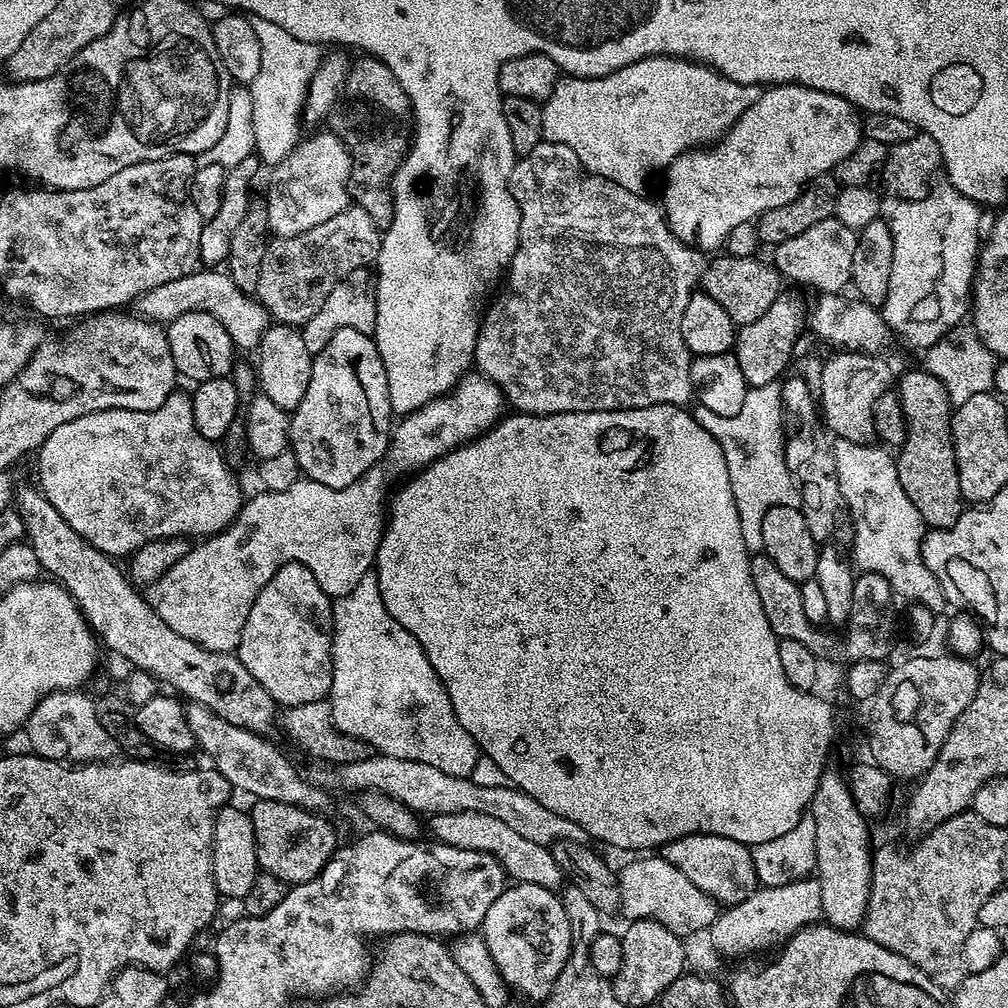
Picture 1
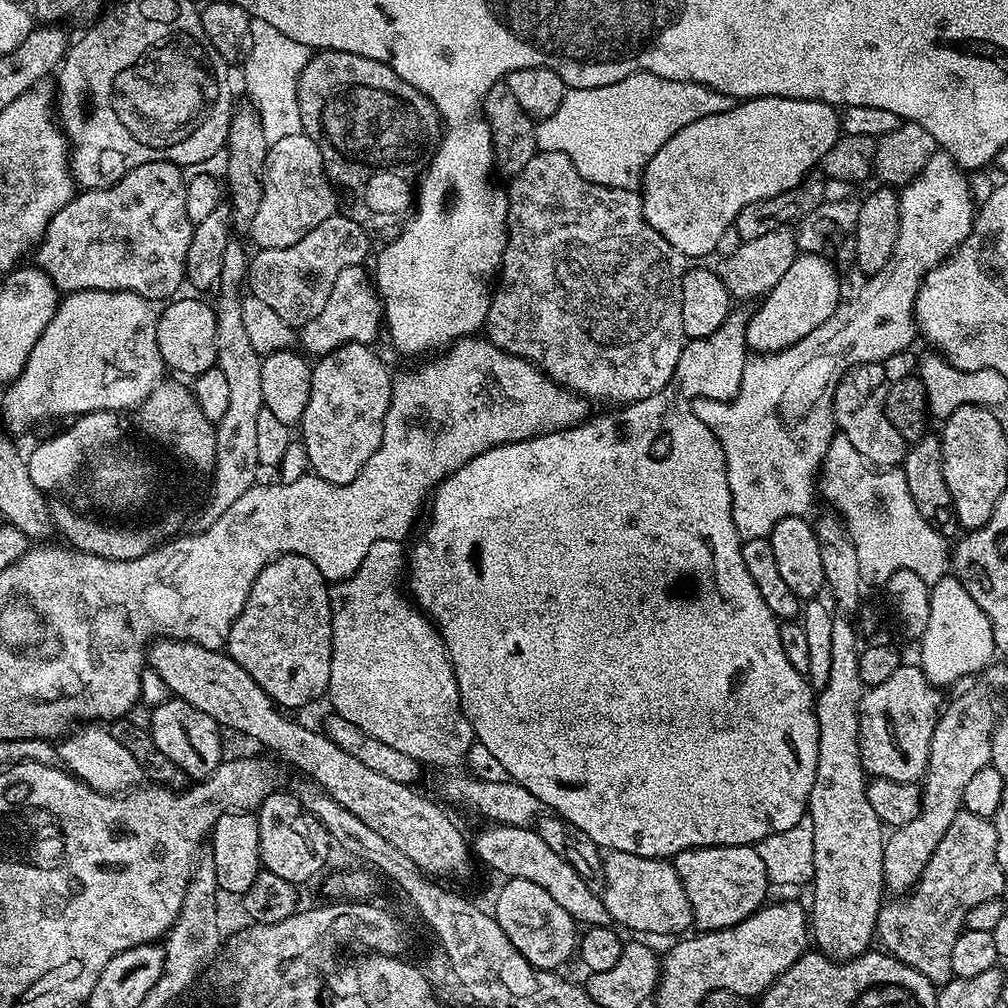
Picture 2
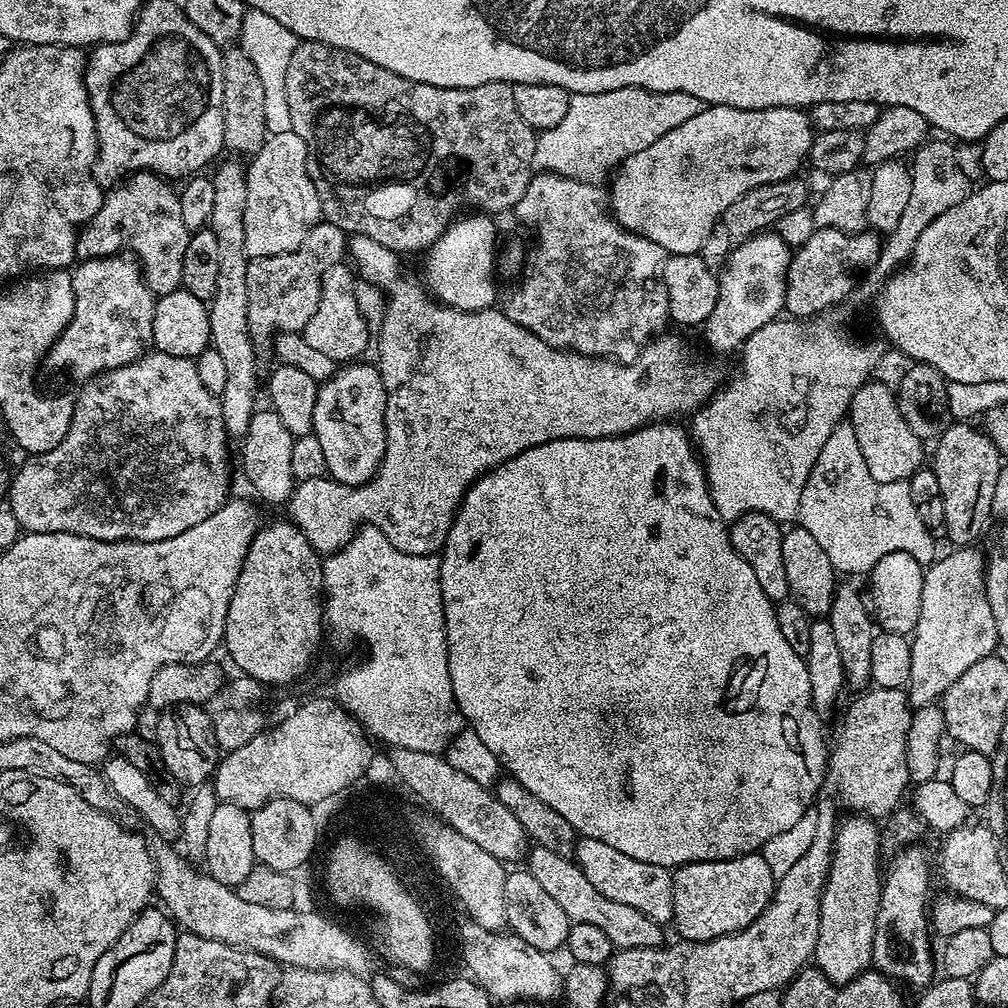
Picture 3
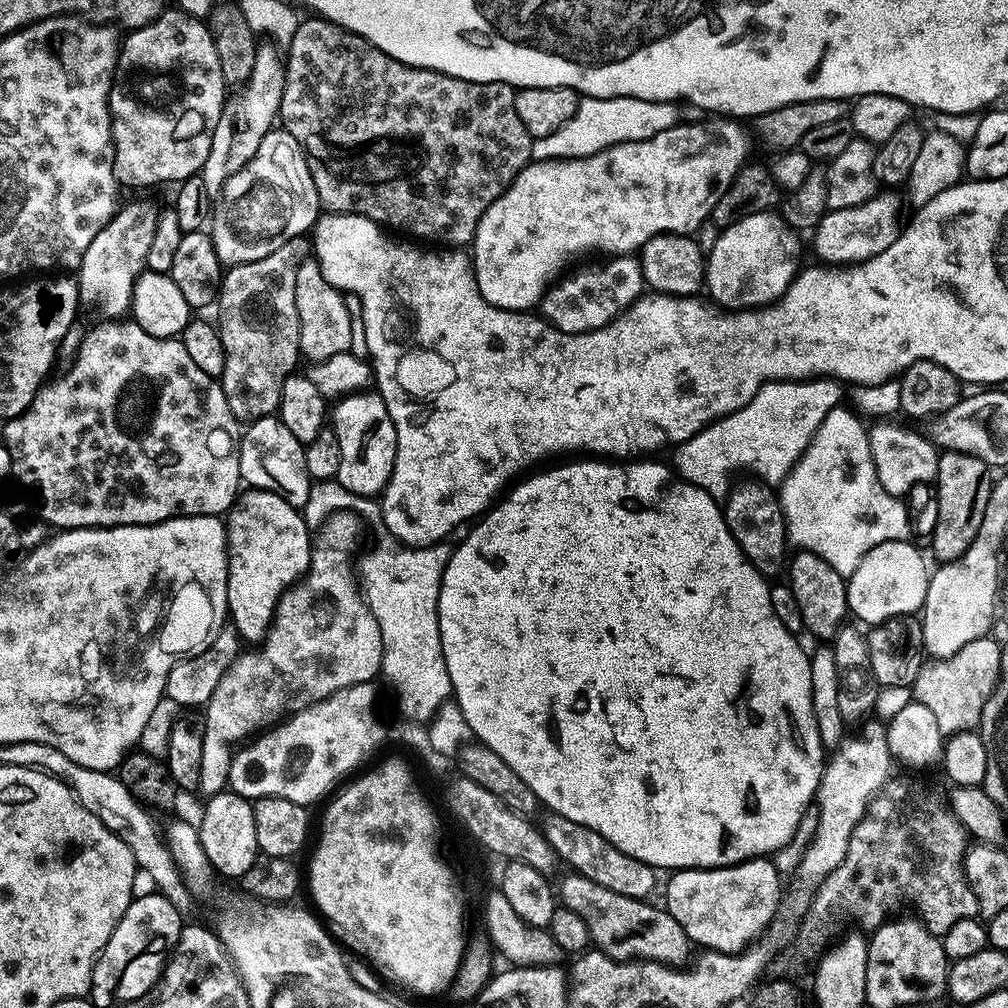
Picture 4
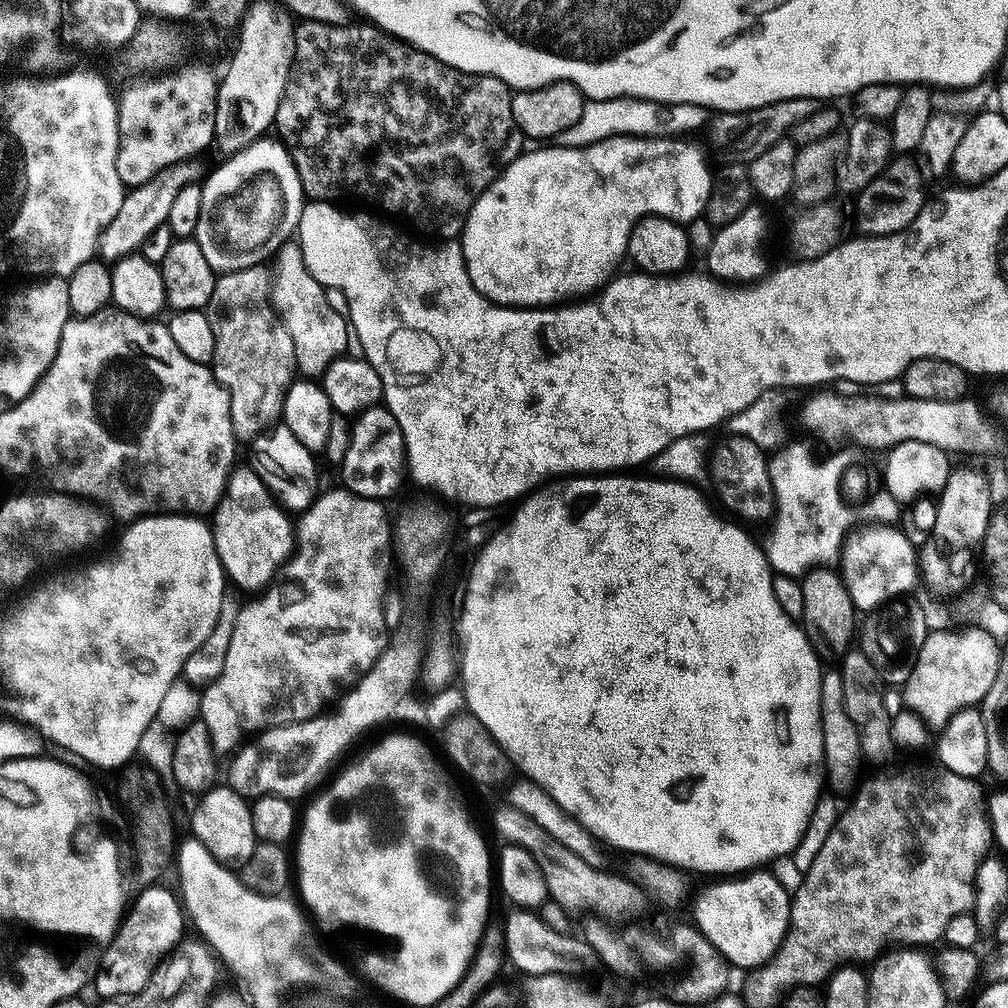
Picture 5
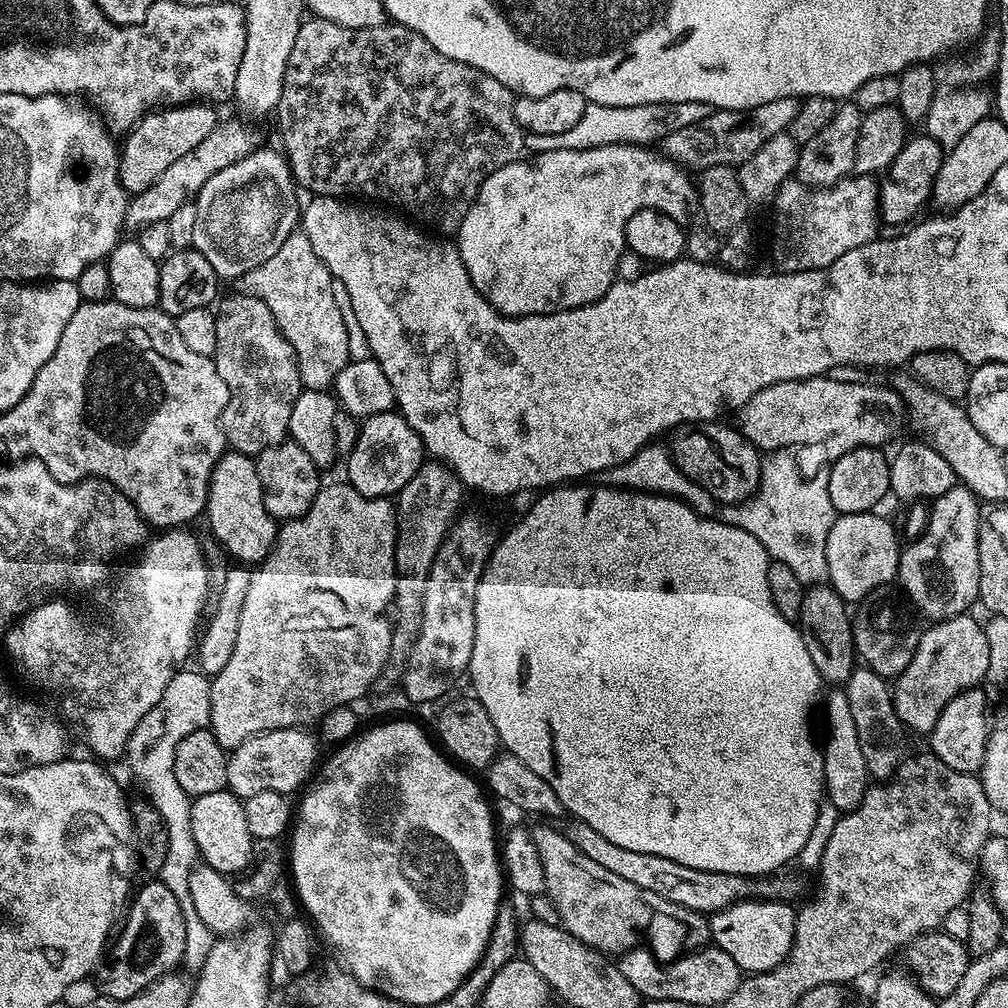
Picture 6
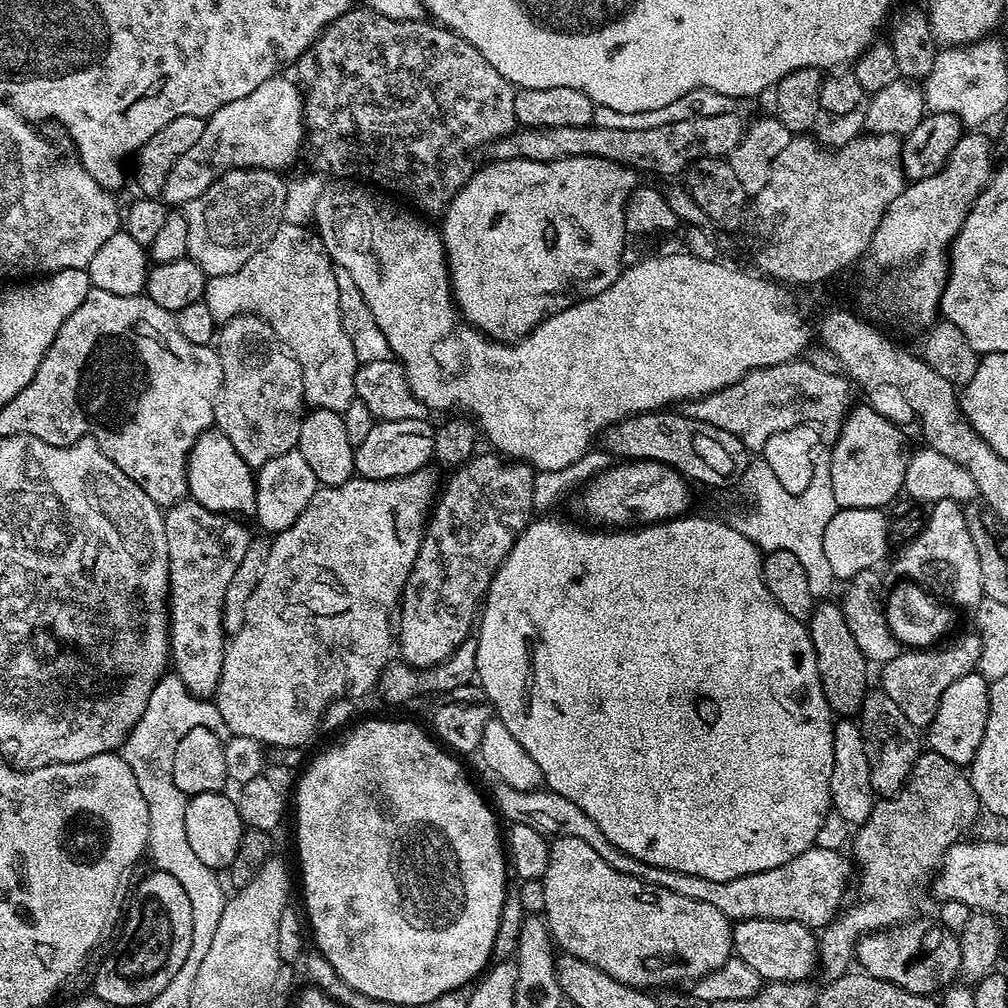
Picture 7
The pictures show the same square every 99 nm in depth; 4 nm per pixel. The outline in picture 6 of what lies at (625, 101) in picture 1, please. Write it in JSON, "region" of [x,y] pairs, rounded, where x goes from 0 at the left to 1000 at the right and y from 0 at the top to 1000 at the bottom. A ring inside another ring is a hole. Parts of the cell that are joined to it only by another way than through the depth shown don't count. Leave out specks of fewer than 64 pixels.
{"region":[[[673,101],[672,103],[638,103],[637,105],[597,105],[585,103],[581,105],[577,118],[558,133],[523,132],[520,146],[525,152],[549,151],[550,149],[585,149],[593,145],[606,143],[634,143],[651,145],[661,137],[661,133],[669,133],[669,129],[677,129],[677,125],[688,125],[688,121],[696,121],[704,108],[701,103],[692,101]]]}

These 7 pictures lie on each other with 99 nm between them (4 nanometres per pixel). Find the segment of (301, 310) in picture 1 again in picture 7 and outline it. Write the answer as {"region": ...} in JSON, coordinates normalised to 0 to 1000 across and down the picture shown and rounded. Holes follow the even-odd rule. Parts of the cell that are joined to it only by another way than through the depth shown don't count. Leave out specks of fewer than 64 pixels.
{"region":[[[230,313],[228,316],[221,318],[216,325],[216,348],[218,351],[218,358],[220,359],[220,379],[222,381],[219,383],[218,390],[214,396],[213,424],[221,431],[221,433],[228,435],[228,439],[232,442],[232,446],[236,446],[236,450],[248,463],[250,463],[250,465],[257,466],[261,460],[268,458],[268,454],[276,454],[276,450],[289,448],[298,439],[300,419],[304,412],[304,398],[302,395],[300,369],[294,356],[284,348],[282,342],[278,340],[278,336],[272,331],[270,324],[268,324],[268,322],[259,315],[259,313]]]}

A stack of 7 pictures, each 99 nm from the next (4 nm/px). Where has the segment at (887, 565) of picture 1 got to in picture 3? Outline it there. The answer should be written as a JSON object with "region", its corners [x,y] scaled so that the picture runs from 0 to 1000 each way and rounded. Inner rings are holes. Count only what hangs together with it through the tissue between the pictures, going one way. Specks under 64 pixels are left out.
{"region":[[[840,419],[827,423],[823,435],[819,435],[819,442],[815,442],[815,450],[812,450],[812,458],[808,458],[808,466],[804,466],[804,474],[800,474],[794,495],[792,520],[793,523],[804,526],[804,531],[810,535],[812,542],[815,542],[815,546],[819,546],[819,554],[823,554],[833,569],[864,568],[872,556],[879,554],[879,550],[888,548],[903,549],[914,562],[924,560],[931,552],[929,540],[925,537],[926,525],[917,521],[915,514],[911,514],[907,494],[903,494],[901,477],[871,478],[871,474],[863,470],[859,454],[855,454],[847,423]]]}

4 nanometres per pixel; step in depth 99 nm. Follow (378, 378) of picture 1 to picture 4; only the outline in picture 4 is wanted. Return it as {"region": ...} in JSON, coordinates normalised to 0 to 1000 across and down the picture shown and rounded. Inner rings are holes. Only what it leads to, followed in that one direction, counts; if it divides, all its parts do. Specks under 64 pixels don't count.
{"region":[[[358,387],[350,389],[346,393],[336,394],[332,401],[333,406],[330,409],[328,406],[327,409],[327,424],[333,433],[333,441],[337,451],[332,479],[353,492],[372,493],[374,490],[380,489],[382,482],[385,481],[393,453],[393,428],[391,427],[391,419],[383,407],[383,399],[372,387]]]}

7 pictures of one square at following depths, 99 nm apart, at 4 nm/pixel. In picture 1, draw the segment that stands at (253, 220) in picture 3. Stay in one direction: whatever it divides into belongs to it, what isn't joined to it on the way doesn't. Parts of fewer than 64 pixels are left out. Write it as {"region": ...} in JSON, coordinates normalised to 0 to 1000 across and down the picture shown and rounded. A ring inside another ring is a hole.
{"region":[[[328,129],[315,132],[307,143],[295,142],[294,148],[269,171],[264,197],[266,228],[271,235],[304,232],[304,228],[319,224],[319,220],[347,205],[349,158],[345,146]]]}

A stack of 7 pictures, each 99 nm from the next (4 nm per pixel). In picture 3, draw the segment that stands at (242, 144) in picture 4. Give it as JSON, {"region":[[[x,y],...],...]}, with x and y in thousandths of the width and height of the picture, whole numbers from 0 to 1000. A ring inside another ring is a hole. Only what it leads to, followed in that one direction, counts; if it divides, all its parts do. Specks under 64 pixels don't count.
{"region":[[[226,157],[217,160],[218,168],[209,172],[212,181],[212,212],[209,228],[216,236],[216,285],[212,296],[206,302],[208,315],[208,343],[216,347],[224,362],[224,387],[220,387],[218,402],[220,415],[227,434],[241,435],[246,432],[248,415],[256,407],[254,401],[254,349],[246,326],[246,293],[244,292],[244,234],[240,216],[244,210],[244,174],[243,164],[237,158]]]}

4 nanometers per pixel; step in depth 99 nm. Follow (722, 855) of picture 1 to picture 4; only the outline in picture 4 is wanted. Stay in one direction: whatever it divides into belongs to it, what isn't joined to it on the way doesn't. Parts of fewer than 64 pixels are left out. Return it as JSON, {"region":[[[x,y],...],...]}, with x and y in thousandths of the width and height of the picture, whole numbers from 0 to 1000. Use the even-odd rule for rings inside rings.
{"region":[[[762,851],[737,853],[723,861],[677,861],[664,869],[658,894],[661,903],[684,934],[695,937],[698,942],[723,946],[738,943],[758,928],[774,898],[776,869]]]}

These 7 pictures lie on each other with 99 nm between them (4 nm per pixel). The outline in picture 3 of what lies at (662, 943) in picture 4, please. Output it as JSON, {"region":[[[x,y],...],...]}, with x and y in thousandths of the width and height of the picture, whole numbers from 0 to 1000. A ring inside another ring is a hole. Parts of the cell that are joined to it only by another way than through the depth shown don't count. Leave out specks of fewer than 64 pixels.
{"region":[[[532,839],[523,846],[522,864],[526,866],[534,879],[542,883],[544,892],[549,893],[558,903],[562,903],[566,916],[585,916],[605,931],[611,942],[617,940],[653,940],[656,939],[656,918],[649,916],[637,903],[629,903],[629,899],[621,899],[618,895],[609,895],[609,891],[601,891],[601,887],[593,887],[585,875],[581,875],[581,867],[571,858],[570,852],[554,847],[550,843]]]}

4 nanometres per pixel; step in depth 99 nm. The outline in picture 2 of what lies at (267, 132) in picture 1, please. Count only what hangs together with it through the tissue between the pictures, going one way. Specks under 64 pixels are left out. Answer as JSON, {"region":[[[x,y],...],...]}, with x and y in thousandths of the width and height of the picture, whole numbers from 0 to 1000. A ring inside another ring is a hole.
{"region":[[[247,19],[246,39],[249,40],[248,54],[240,62],[242,67],[242,87],[246,90],[245,98],[258,115],[260,133],[267,144],[288,137],[302,130],[300,113],[296,109],[296,81],[304,62],[312,54],[311,49],[284,38],[284,34],[272,30],[268,22]]]}

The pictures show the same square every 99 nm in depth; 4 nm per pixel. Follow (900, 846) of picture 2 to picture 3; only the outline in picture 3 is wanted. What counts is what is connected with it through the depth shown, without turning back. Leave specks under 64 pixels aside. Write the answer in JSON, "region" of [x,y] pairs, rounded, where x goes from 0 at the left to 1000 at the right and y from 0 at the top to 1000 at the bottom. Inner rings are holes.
{"region":[[[894,840],[890,844],[893,846],[886,851],[885,858],[882,861],[880,858],[876,866],[865,939],[868,963],[876,964],[886,974],[902,976],[908,982],[920,980],[926,975],[930,967],[928,964],[931,964],[930,957],[925,957],[926,930],[923,928],[923,888],[921,889],[921,880],[925,877],[924,869],[927,867],[926,864],[924,867],[921,859],[920,843],[913,840]]]}

